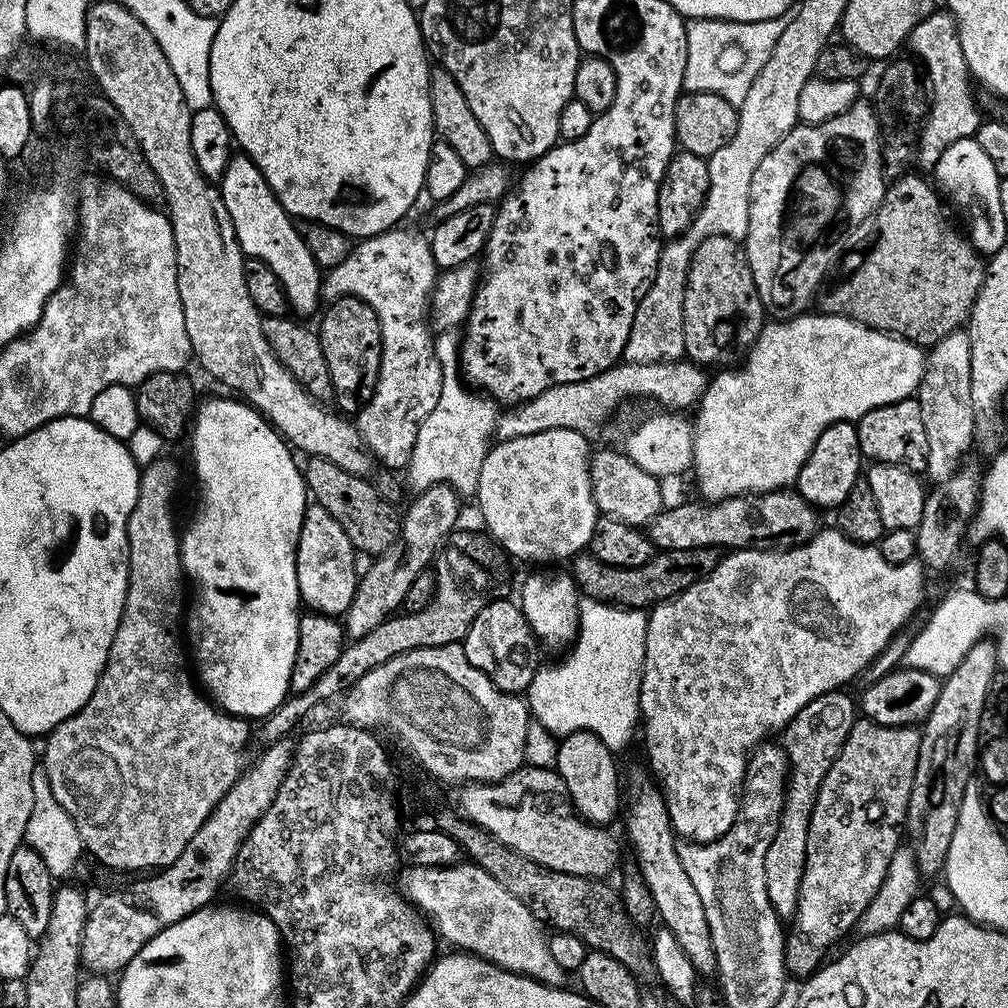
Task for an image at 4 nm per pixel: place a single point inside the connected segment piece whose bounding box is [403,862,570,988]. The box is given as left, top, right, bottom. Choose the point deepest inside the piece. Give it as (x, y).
(464, 906)

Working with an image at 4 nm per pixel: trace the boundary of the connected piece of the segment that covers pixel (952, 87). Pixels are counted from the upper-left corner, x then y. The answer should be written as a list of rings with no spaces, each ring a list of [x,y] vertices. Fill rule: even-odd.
[[[934,10],[926,18],[922,18],[922,22],[918,22],[918,26],[914,26],[914,30],[908,35],[906,44],[909,49],[912,47],[911,55],[922,65],[930,89],[928,114],[924,117],[920,140],[916,144],[915,163],[932,170],[954,142],[975,137],[976,131],[982,126],[980,108],[972,97],[974,80],[966,66],[958,26],[951,12]]]

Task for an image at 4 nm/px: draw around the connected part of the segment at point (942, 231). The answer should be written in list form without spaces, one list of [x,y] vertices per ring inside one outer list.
[[[900,174],[896,184],[889,183],[885,187],[884,201],[870,217],[868,249],[843,253],[838,271],[819,289],[818,304],[820,300],[819,311],[823,315],[850,318],[867,328],[902,336],[911,344],[919,344],[928,350],[942,338],[961,331],[967,325],[968,315],[982,286],[986,260],[968,236],[948,221],[941,193],[920,176],[904,175],[908,174]]]

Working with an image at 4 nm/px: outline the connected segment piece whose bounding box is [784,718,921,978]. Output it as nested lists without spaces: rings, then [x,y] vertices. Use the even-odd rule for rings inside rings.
[[[857,719],[855,726],[850,730],[850,734],[842,746],[842,750],[838,754],[838,758],[834,762],[834,766],[830,766],[830,770],[818,790],[814,814],[810,818],[810,834],[806,838],[806,866],[804,867],[802,882],[798,890],[796,915],[791,917],[790,924],[792,924],[792,929],[787,929],[786,939],[784,941],[784,967],[789,977],[800,976],[799,978],[807,978],[817,968],[821,967],[822,961],[829,955],[829,953],[827,954],[828,948],[834,947],[851,928],[853,931],[859,925],[866,906],[870,906],[874,894],[878,894],[878,886],[882,886],[882,878],[886,878],[888,860],[902,844],[902,829],[905,827],[906,817],[908,815],[910,790],[914,786],[914,770],[918,766],[920,733],[921,729],[916,726],[909,726],[907,728],[881,728],[879,724],[874,724],[871,720]]]

